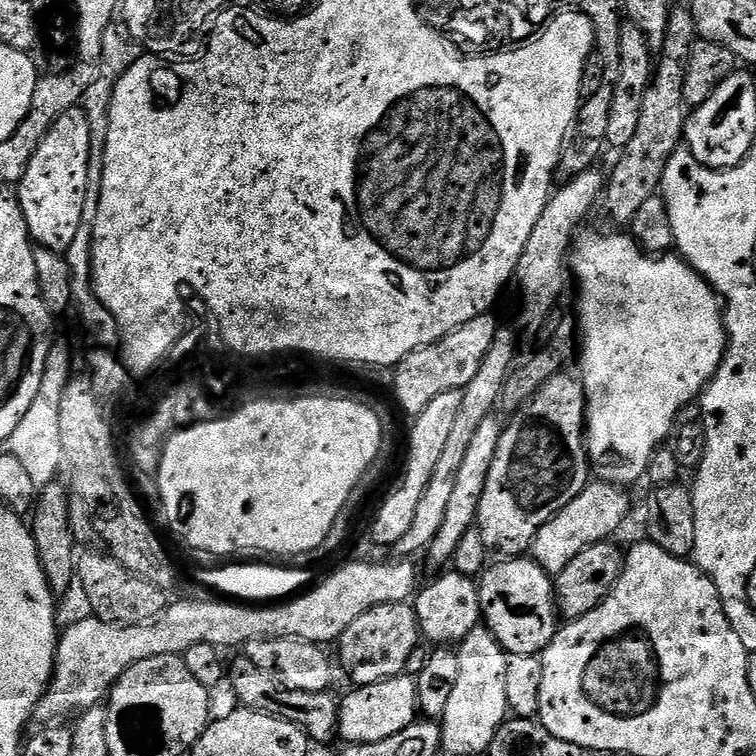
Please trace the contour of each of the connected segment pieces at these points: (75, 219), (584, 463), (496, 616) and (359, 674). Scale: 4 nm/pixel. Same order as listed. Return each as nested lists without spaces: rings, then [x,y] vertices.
[[[77,106],[66,110],[58,118],[58,122],[50,126],[38,150],[34,150],[34,158],[30,158],[30,166],[26,166],[26,174],[22,174],[18,181],[18,199],[26,218],[28,235],[39,247],[64,254],[74,242],[74,237],[78,235],[78,226],[82,226],[82,214],[86,206],[86,170],[90,170],[90,122],[83,107]]]
[[[557,374],[524,403],[523,408],[504,424],[504,432],[498,442],[498,454],[490,464],[486,490],[482,490],[482,502],[478,502],[475,527],[482,534],[482,542],[490,550],[496,548],[500,554],[524,554],[529,551],[542,526],[554,518],[590,482],[594,468],[590,463],[586,436],[586,413],[588,399],[584,393],[584,381],[579,375]]]
[[[531,558],[501,560],[504,560],[501,564],[485,567],[478,580],[483,623],[492,631],[505,653],[539,656],[558,631],[553,577]]]
[[[411,603],[374,606],[355,622],[350,622],[340,635],[340,664],[353,681],[353,685],[373,684],[386,678],[394,678],[404,672],[406,662],[414,648],[421,643],[420,623],[416,621],[416,609]]]

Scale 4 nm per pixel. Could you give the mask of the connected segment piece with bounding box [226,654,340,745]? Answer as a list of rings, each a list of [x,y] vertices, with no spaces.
[[[240,654],[236,661],[229,663],[226,668],[226,684],[232,687],[232,692],[237,696],[239,703],[250,710],[265,712],[271,716],[282,718],[286,722],[294,722],[294,726],[301,728],[313,745],[328,744],[337,739],[338,714],[340,713],[340,700],[332,697],[331,691],[319,692],[318,690],[290,690],[281,688],[254,662],[250,662],[247,654]]]

